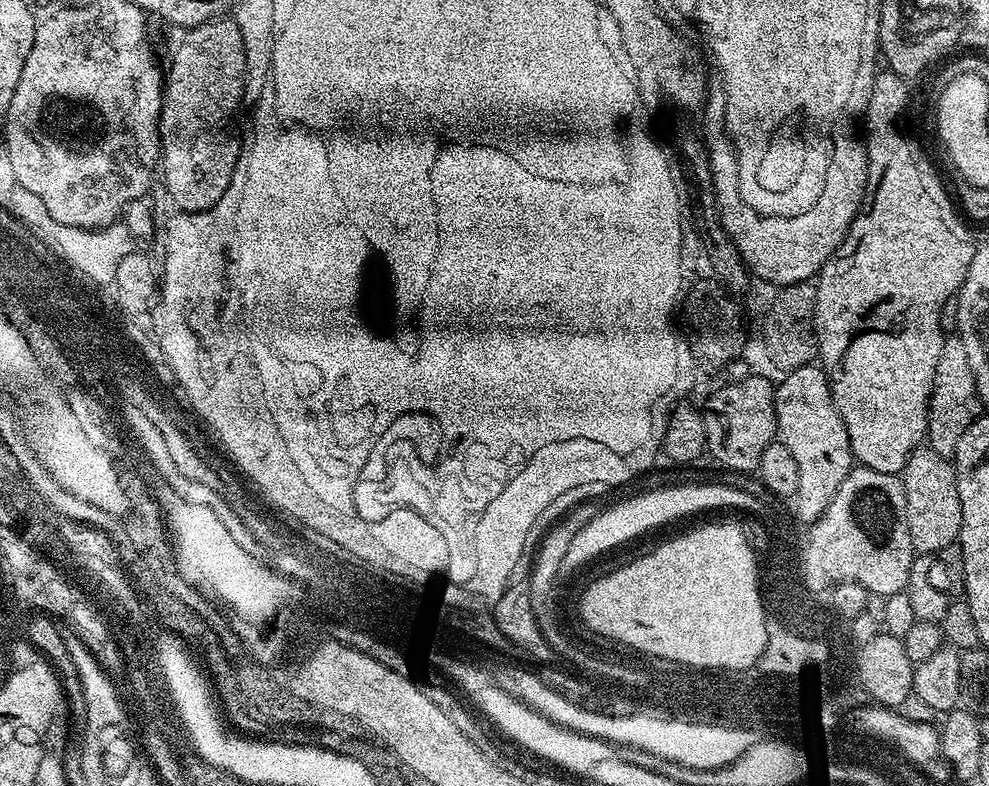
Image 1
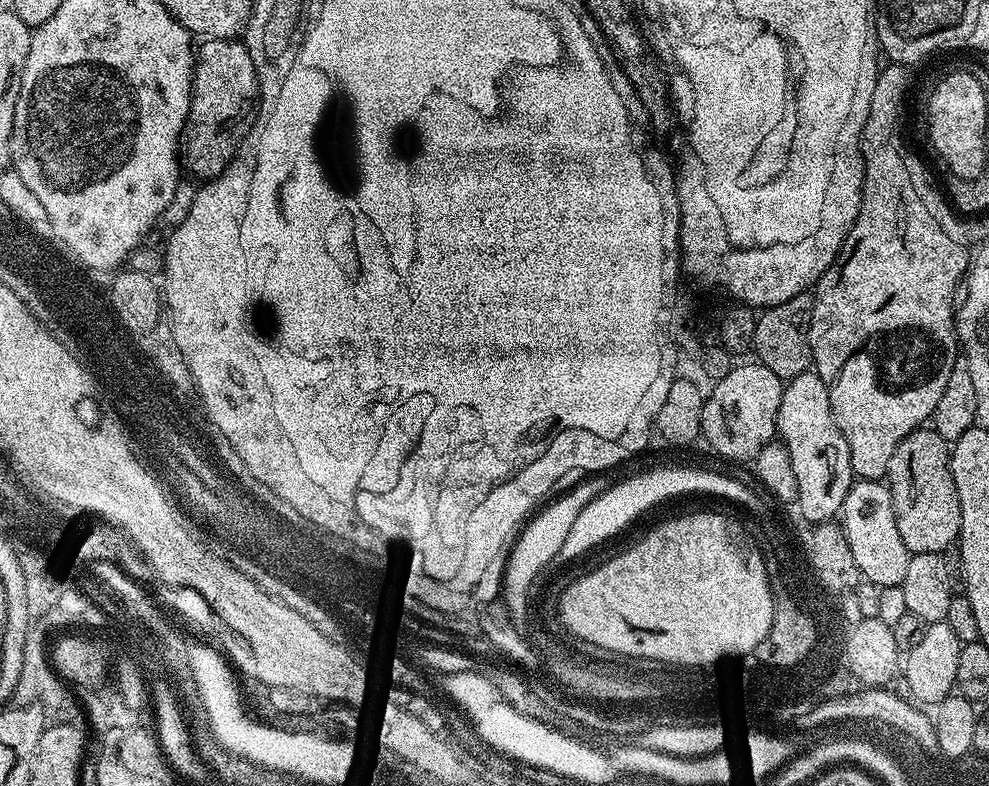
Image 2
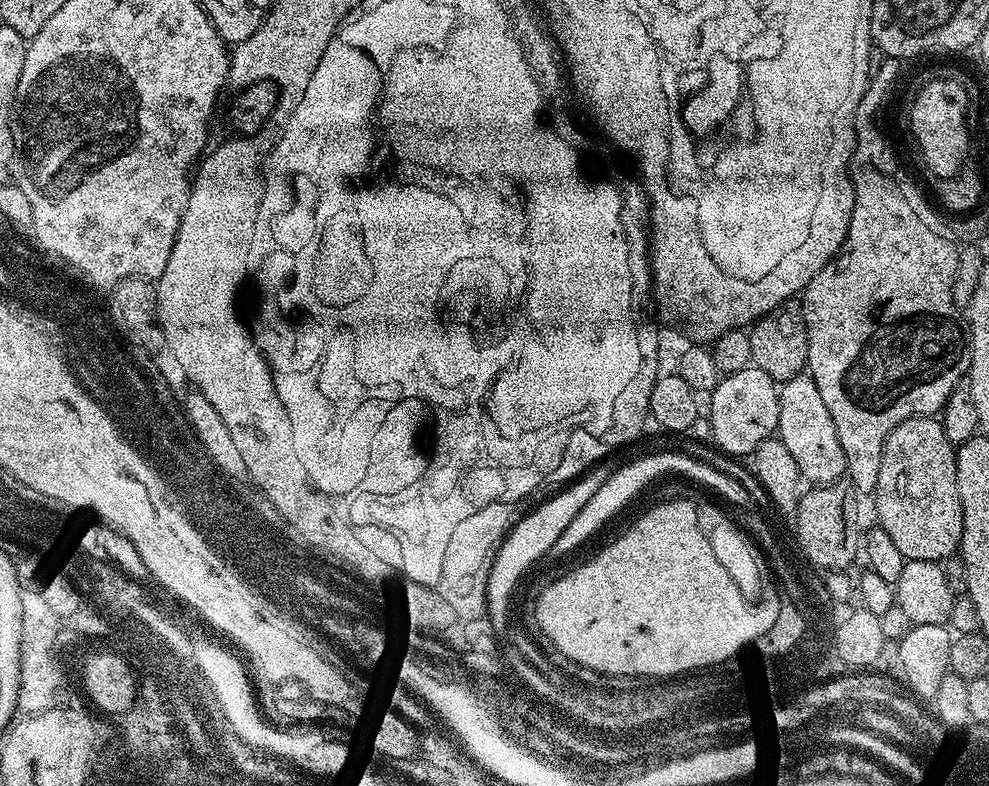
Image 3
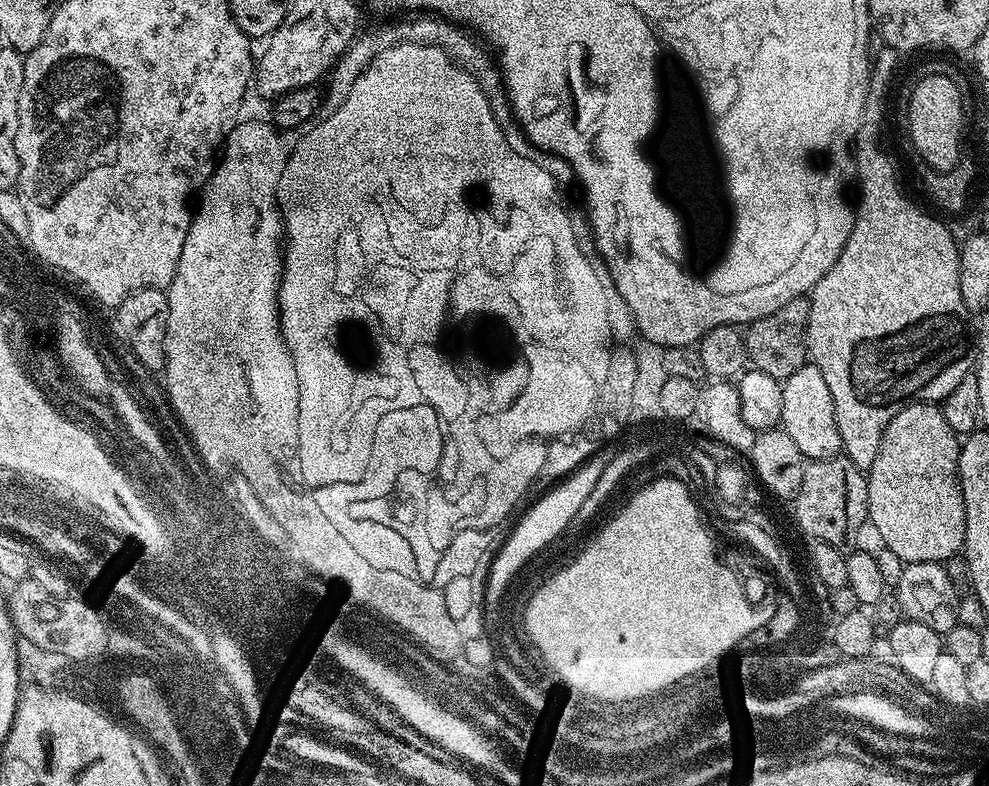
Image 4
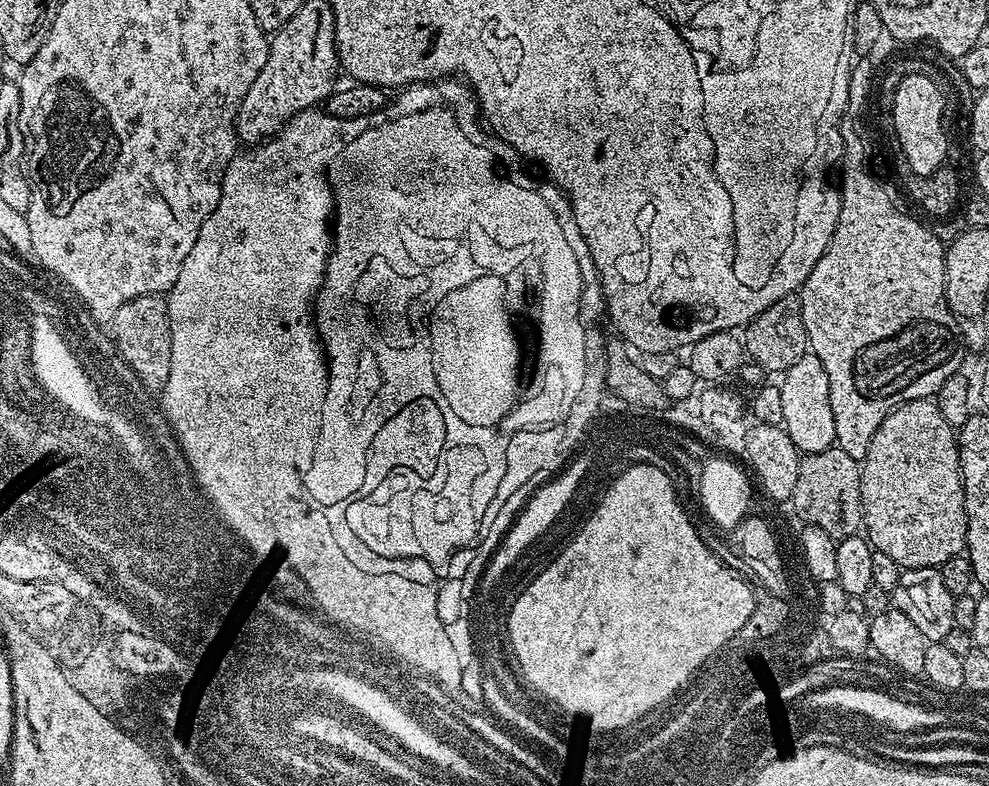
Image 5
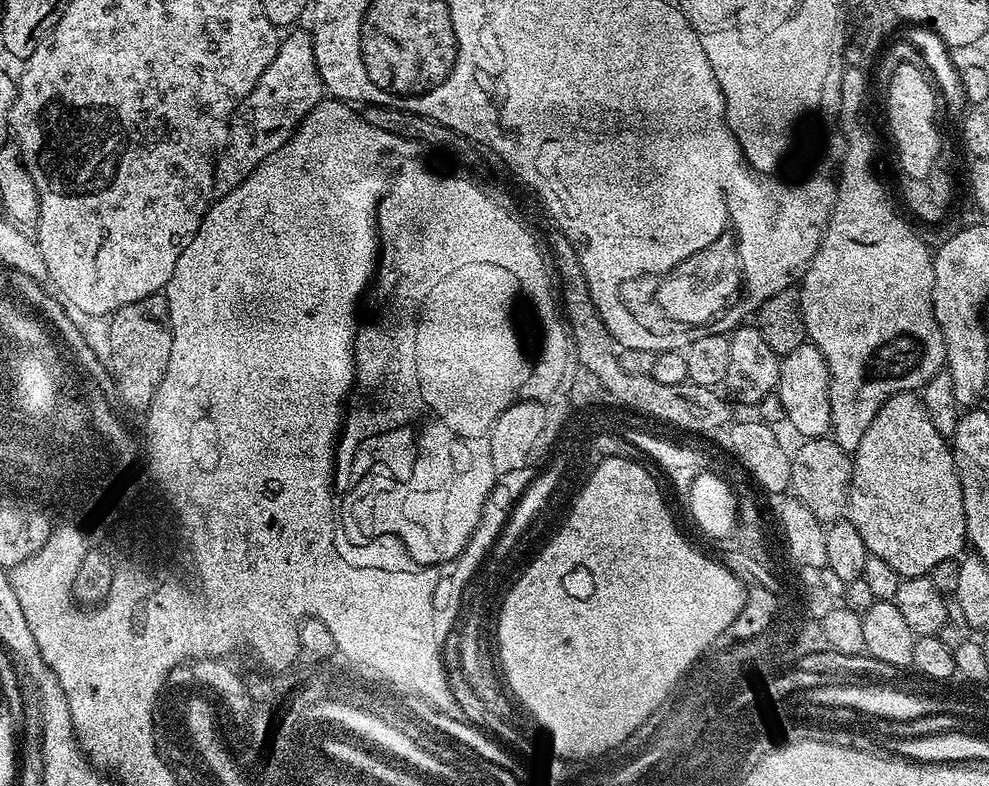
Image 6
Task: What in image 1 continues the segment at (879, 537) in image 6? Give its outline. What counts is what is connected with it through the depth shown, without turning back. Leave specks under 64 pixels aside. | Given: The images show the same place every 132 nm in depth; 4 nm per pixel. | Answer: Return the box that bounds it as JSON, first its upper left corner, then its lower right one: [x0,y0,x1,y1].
[902,446,962,554]

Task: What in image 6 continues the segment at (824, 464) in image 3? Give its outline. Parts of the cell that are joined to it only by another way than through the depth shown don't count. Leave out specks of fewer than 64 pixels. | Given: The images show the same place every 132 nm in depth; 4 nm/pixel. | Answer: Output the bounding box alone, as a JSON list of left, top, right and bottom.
[778,342,832,438]

